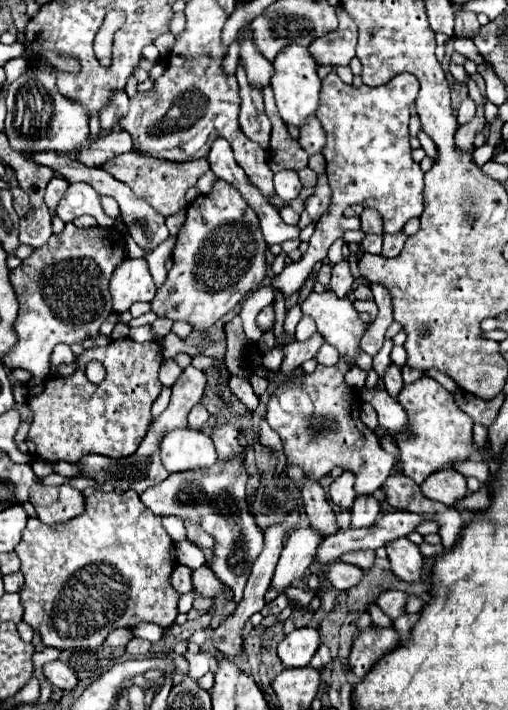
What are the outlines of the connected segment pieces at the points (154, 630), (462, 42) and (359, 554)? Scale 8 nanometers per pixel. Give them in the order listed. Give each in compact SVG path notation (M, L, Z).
M139 623L131 631L133 631L135 637L143 637L143 639L147 639L151 643L155 643L155 641L159 641L163 637L163 627L155 625L155 623Z
M455 39L455 51L457 53L463 53L467 59L473 59L473 61L483 61L483 57L479 55L475 43L471 39Z
M373 550L352 551L352 553L348 552L339 557L339 561L357 565L357 567L363 569L363 571L370 569L374 565L375 559L376 555Z

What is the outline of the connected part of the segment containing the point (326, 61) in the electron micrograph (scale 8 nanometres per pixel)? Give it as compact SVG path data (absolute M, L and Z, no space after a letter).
M347 13L343 15L341 25L337 31L315 39L309 45L309 51L313 53L317 65L349 65L349 61L355 57L355 45L357 45L357 25Z

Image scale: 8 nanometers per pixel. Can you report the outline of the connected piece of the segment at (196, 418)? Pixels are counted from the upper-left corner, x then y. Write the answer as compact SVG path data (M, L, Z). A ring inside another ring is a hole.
M197 403L197 405L191 409L191 413L189 413L189 427L191 427L191 429L205 427L207 419L209 419L209 413L207 413L207 409L205 409L201 403Z

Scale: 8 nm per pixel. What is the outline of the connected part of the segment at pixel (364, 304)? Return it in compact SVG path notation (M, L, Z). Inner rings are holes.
M356 300L355 302L353 302L353 305L359 313L361 313L362 315L366 314L367 316L372 316L371 321L375 320L378 313L378 308L374 301Z

